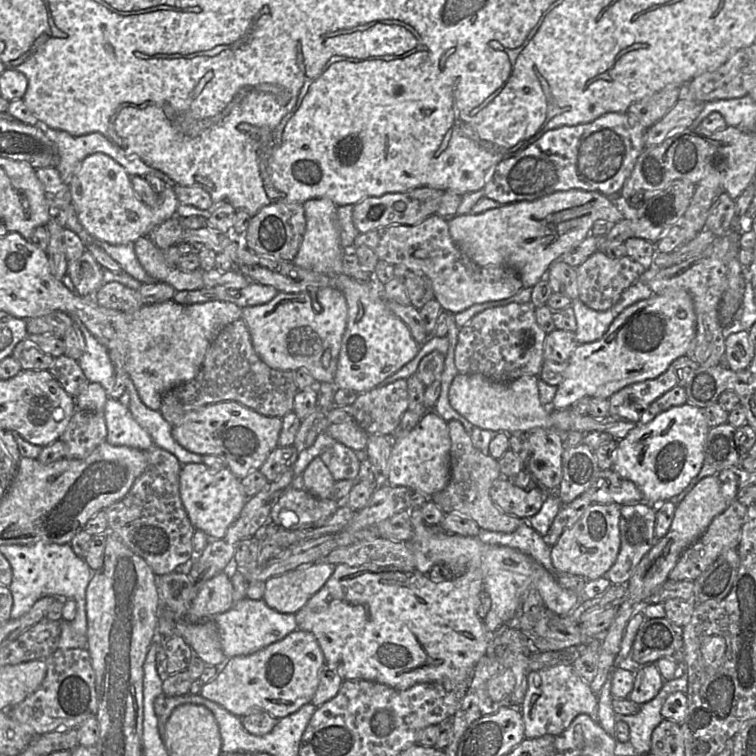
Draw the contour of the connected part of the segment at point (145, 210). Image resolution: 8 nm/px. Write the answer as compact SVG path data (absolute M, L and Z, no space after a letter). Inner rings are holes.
M103 153L87 156L69 184L72 205L79 222L93 237L112 245L134 244L140 238L164 222L176 216L179 201L171 186L159 193L158 202L151 207L143 203L135 194L130 176L111 157Z

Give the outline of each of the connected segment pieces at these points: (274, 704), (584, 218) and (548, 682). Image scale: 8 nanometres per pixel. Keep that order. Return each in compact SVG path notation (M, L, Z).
M298 629L257 652L227 659L217 676L202 686L200 695L238 717L266 712L281 719L311 703L325 664L315 636Z
M570 189L559 191L534 201L519 201L500 205L480 214L455 215L448 221L450 235L455 244L480 266L507 266L516 270L524 288L532 288L546 276L550 265L578 245L588 236L597 221L610 224L624 218L624 212L617 206L613 197L607 197L596 191Z
M560 663L528 674L528 688L520 707L524 735L534 739L545 735L558 736L579 714L587 714L598 723L598 699L590 685L574 671L571 663Z

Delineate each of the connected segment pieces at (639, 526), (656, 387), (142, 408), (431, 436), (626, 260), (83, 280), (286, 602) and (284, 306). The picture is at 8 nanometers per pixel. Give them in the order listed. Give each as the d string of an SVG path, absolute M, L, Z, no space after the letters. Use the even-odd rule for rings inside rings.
M646 502L629 503L620 508L620 550L611 568L604 575L612 585L629 581L642 558L657 542L655 538L656 507Z
M679 357L668 369L654 379L628 385L609 397L609 414L641 423L647 419L650 405L679 382L679 370L692 357Z
M130 377L127 378L126 390L130 393L129 410L133 418L149 433L156 446L172 453L182 465L202 463L202 455L188 451L174 439L173 426L160 411L150 409L142 402Z
M428 410L408 434L392 441L388 484L406 486L431 497L450 480L450 448L448 422L434 410Z
M596 251L576 267L578 299L596 311L606 311L613 307L622 293L638 280L644 268L628 256L612 259L603 252Z
M85 250L85 252L79 259L67 262L66 275L68 275L72 280L75 293L82 297L95 295L95 293L103 285L102 267L97 263L91 253L89 253L87 250Z
M320 560L270 578L263 600L279 613L296 614L325 585L335 566Z
M332 287L280 292L266 304L242 308L254 350L269 367L277 370L307 370L316 380L334 382L348 306L344 294Z

